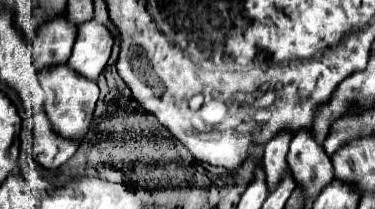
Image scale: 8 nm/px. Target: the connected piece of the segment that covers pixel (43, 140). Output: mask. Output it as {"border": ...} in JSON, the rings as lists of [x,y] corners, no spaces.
{"border":[[[34,106],[33,110],[29,108],[31,120],[33,120],[33,128],[31,128],[31,146],[33,146],[33,160],[45,168],[59,168],[61,164],[65,164],[77,150],[77,142],[65,142],[65,138],[57,138],[57,134],[53,134],[53,128],[49,126],[49,118],[45,118],[45,108],[43,106]]]}

